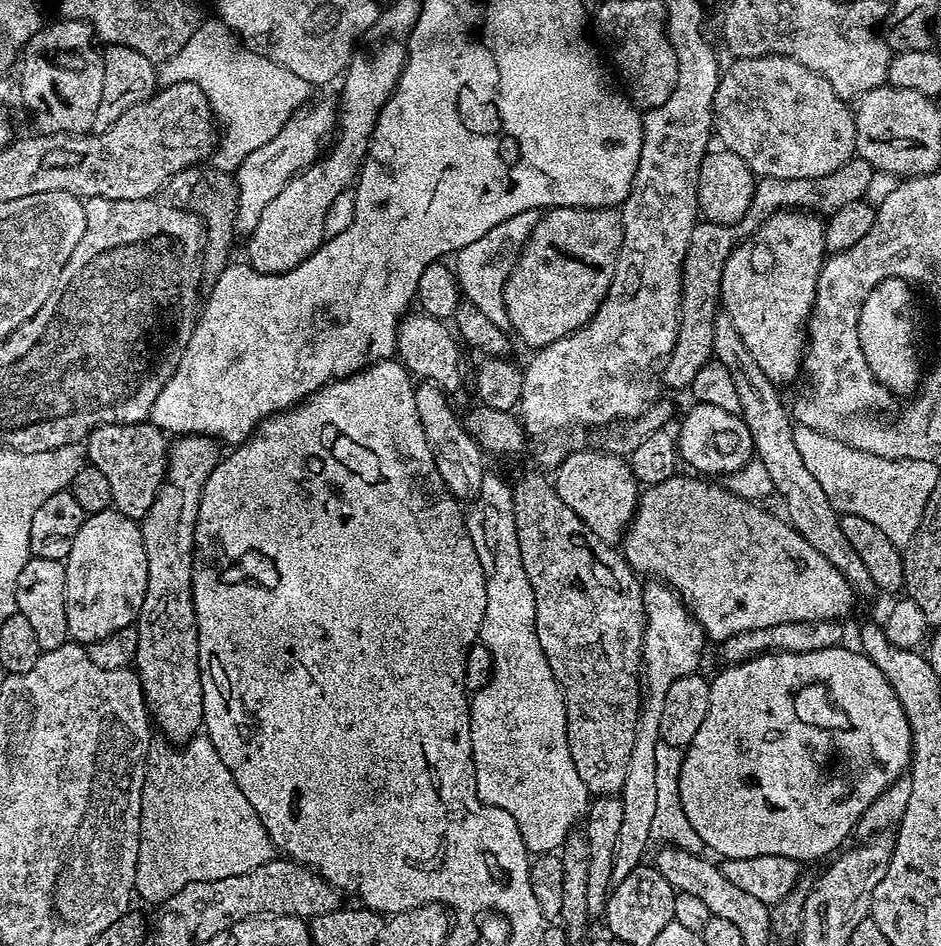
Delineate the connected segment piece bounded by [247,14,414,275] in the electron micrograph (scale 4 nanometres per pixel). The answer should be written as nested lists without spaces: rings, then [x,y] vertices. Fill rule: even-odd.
[[[381,14],[367,32],[367,39],[380,44],[380,49],[372,58],[360,52],[355,53],[345,68],[340,100],[338,99],[338,133],[331,148],[320,160],[286,184],[278,198],[266,206],[258,226],[249,235],[247,259],[256,272],[268,275],[288,272],[323,244],[327,212],[335,198],[347,191],[357,179],[360,166],[368,153],[377,118],[392,96],[403,72],[403,59],[397,58],[398,52],[394,48],[405,47],[413,34],[414,32],[404,32],[404,36],[388,36],[388,32],[384,32],[384,17]]]

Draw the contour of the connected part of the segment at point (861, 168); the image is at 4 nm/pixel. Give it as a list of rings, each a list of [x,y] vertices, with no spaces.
[[[853,158],[846,161],[838,170],[818,178],[783,180],[766,176],[757,179],[753,201],[750,202],[749,209],[746,210],[743,220],[738,225],[739,231],[742,230],[748,234],[755,233],[760,225],[766,223],[772,215],[776,212],[783,212],[785,209],[811,210],[816,214],[831,214],[842,210],[842,206],[846,206],[846,202],[863,200],[867,197],[873,171],[870,162]]]

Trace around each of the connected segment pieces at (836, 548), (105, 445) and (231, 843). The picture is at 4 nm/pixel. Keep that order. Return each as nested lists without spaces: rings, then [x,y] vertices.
[[[725,314],[719,315],[715,322],[712,354],[718,362],[722,362],[722,366],[726,366],[726,370],[730,370],[730,378],[734,378],[740,402],[738,414],[744,420],[746,430],[750,430],[755,459],[766,466],[767,473],[773,479],[775,495],[784,499],[784,508],[788,511],[786,519],[792,529],[802,534],[802,538],[806,538],[806,542],[810,542],[810,546],[814,546],[814,550],[818,550],[830,566],[837,568],[859,595],[860,592],[864,596],[875,593],[877,587],[874,578],[870,578],[870,570],[866,570],[862,558],[858,558],[854,546],[850,546],[846,534],[842,534],[840,516],[830,501],[821,495],[818,482],[802,462],[795,445],[794,420],[789,405],[787,408],[780,398],[781,389],[766,378],[766,374],[762,374],[750,350],[746,350],[746,342],[742,342],[741,335]]]
[[[150,422],[142,424],[103,424],[86,441],[86,460],[110,481],[112,508],[126,518],[140,522],[154,506],[154,498],[168,468],[170,440]]]
[[[197,734],[183,746],[173,746],[168,742],[156,743],[152,742],[148,745],[148,763],[144,769],[144,792],[140,796],[140,849],[136,863],[136,887],[134,889],[135,895],[139,899],[140,896],[144,900],[150,899],[151,896],[157,896],[157,898],[172,896],[190,882],[230,878],[233,874],[246,874],[246,870],[254,870],[254,866],[262,866],[266,861],[273,859],[272,836],[258,818],[258,814],[254,814],[254,806],[250,806],[250,802],[246,802],[246,794],[242,794],[242,790],[238,790],[238,782],[234,782],[234,774],[230,774],[230,770],[226,770],[226,762],[222,762],[222,758],[218,758],[207,735]]]

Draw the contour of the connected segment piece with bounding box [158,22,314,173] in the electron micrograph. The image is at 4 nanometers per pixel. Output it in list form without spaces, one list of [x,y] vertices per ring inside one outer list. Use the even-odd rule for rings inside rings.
[[[205,22],[169,60],[158,68],[161,85],[194,82],[206,94],[212,115],[222,129],[222,143],[214,156],[215,167],[235,173],[258,146],[266,146],[296,111],[313,99],[313,85],[286,70],[261,52],[245,46],[223,22]]]

